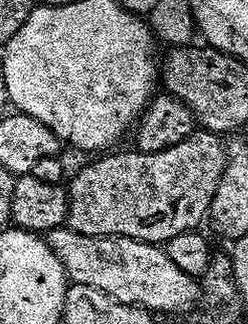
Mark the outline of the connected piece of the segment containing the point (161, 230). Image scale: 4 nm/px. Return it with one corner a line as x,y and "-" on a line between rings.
203,130
197,131
188,140
182,142
180,145
174,146
172,149
162,150
161,153
142,153
137,150
131,152
120,152
115,154
104,154
93,162
89,168
84,168
76,177
73,178
72,184
70,180
70,187
68,188
68,223
67,227
77,232
82,236
121,236
122,238
130,238
140,240
142,243
151,244
155,246
167,245
169,240
178,238
178,234
186,234
187,232
197,231
201,226
200,223
209,219
212,211
212,203
214,202
214,194
218,190
218,186
224,177
224,167
228,165
228,153
226,151
226,144
221,137
215,136
213,132
205,132

